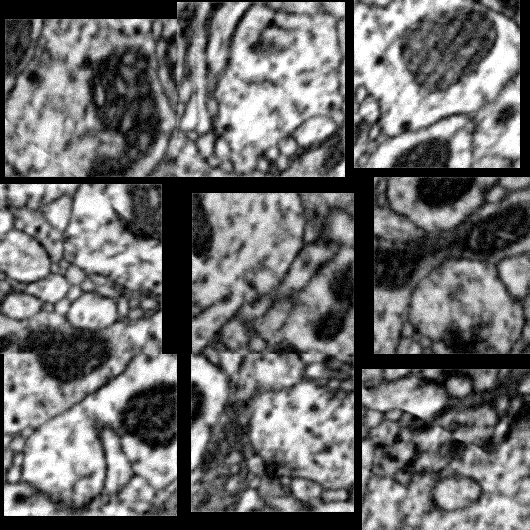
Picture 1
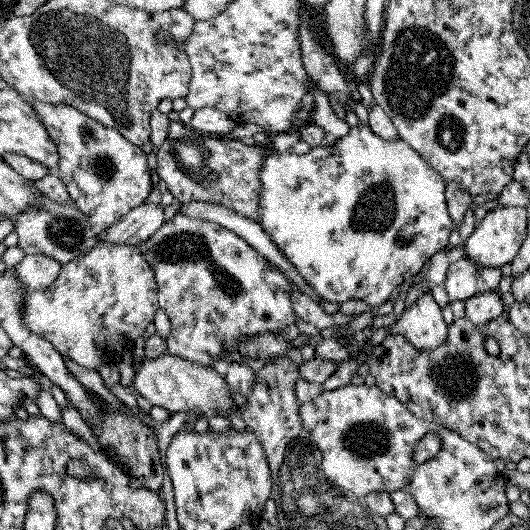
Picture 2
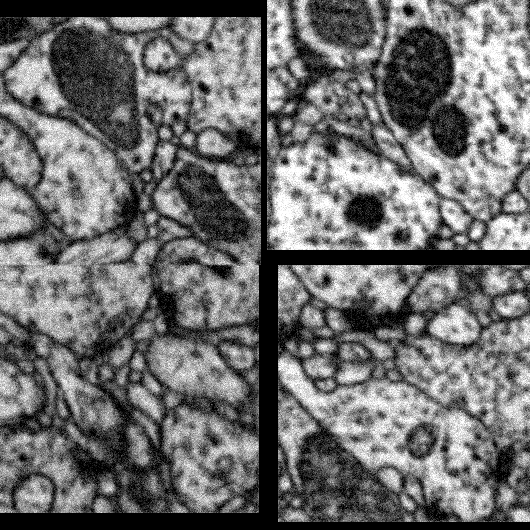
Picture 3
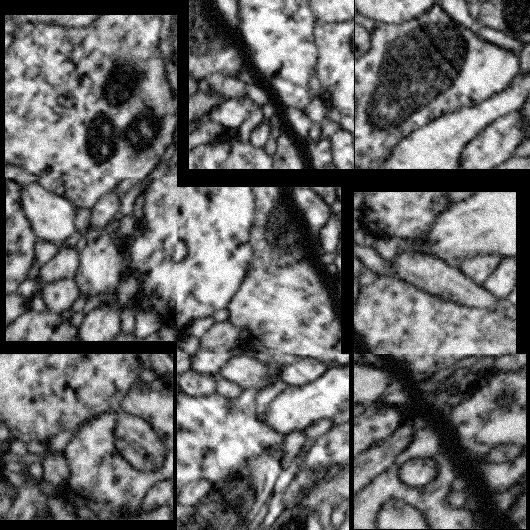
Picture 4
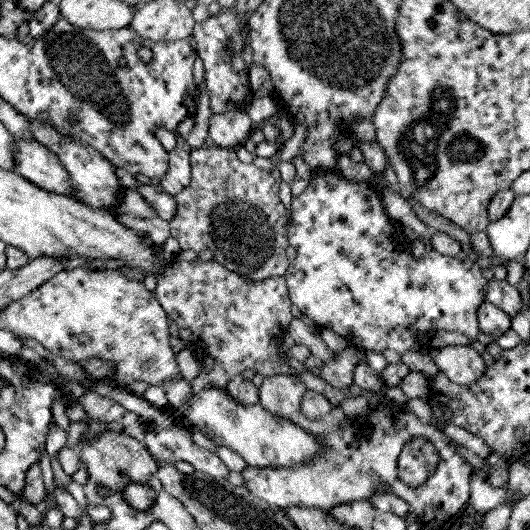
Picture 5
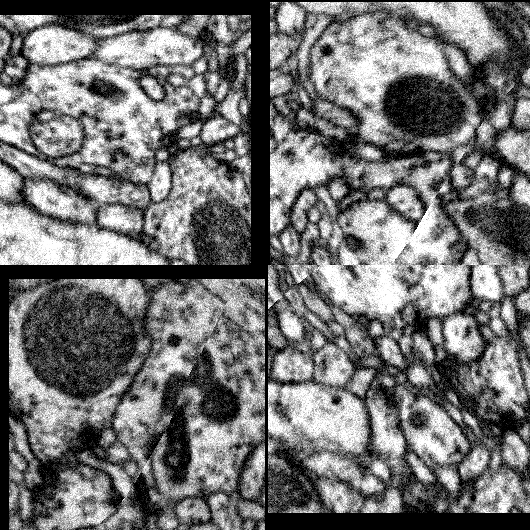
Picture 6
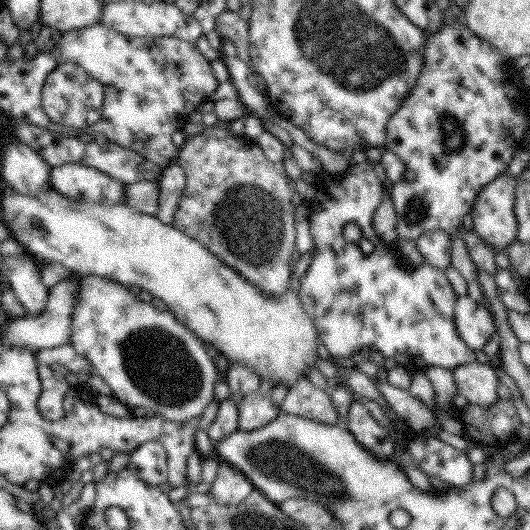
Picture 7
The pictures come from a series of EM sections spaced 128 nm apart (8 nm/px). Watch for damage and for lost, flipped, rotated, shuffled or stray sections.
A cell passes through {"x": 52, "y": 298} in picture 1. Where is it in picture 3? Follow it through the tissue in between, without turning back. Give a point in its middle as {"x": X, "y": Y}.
{"x": 495, "y": 281}

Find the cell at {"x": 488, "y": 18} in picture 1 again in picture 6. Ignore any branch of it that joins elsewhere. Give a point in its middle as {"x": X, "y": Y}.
{"x": 125, "y": 128}

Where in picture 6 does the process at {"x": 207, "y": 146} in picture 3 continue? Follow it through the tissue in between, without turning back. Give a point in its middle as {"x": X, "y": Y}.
{"x": 214, "y": 130}

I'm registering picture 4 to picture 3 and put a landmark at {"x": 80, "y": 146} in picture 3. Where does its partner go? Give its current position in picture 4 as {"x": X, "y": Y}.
{"x": 429, "y": 134}

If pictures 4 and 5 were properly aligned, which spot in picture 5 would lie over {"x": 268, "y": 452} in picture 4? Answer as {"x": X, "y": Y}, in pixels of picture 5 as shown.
{"x": 291, "y": 482}

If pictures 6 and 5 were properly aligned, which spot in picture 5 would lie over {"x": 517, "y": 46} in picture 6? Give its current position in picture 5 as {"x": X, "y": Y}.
{"x": 233, "y": 314}

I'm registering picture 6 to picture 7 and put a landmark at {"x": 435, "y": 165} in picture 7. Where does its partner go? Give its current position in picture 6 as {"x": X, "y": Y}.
{"x": 191, "y": 431}

